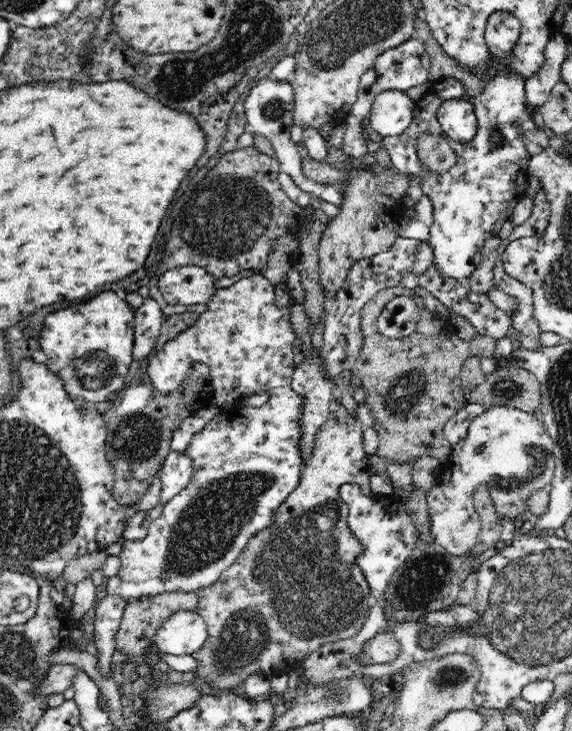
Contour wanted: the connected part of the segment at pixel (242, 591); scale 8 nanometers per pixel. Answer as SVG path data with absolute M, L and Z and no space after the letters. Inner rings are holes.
M332 398L330 406L328 406L328 420L320 426L320 430L316 432L316 440L312 444L312 453L309 460L303 462L303 470L301 471L298 486L287 496L287 499L275 510L273 521L270 526L264 530L257 532L248 542L247 547L239 554L239 559L233 562L221 575L220 578L210 586L196 592L198 595L198 606L195 611L200 613L206 623L208 638L205 645L192 656L199 661L199 668L194 672L198 678L204 678L206 684L210 684L212 688L220 690L220 693L226 694L224 690L236 688L250 674L272 674L280 676L284 674L284 670L290 668L288 664L288 656L290 654L300 654L300 660L314 655L315 652L326 643L338 643L344 639L352 638L363 627L364 621L368 617L369 609L374 606L375 601L371 595L371 587L367 583L366 576L363 575L362 568L358 565L358 556L363 554L363 544L353 536L351 528L348 528L347 516L349 515L348 505L342 500L339 493L339 488L346 483L360 485L362 492L365 495L374 495L369 483L371 472L369 471L368 460L370 456L364 451L362 445L362 430L363 425L352 414L349 414L339 400Z

